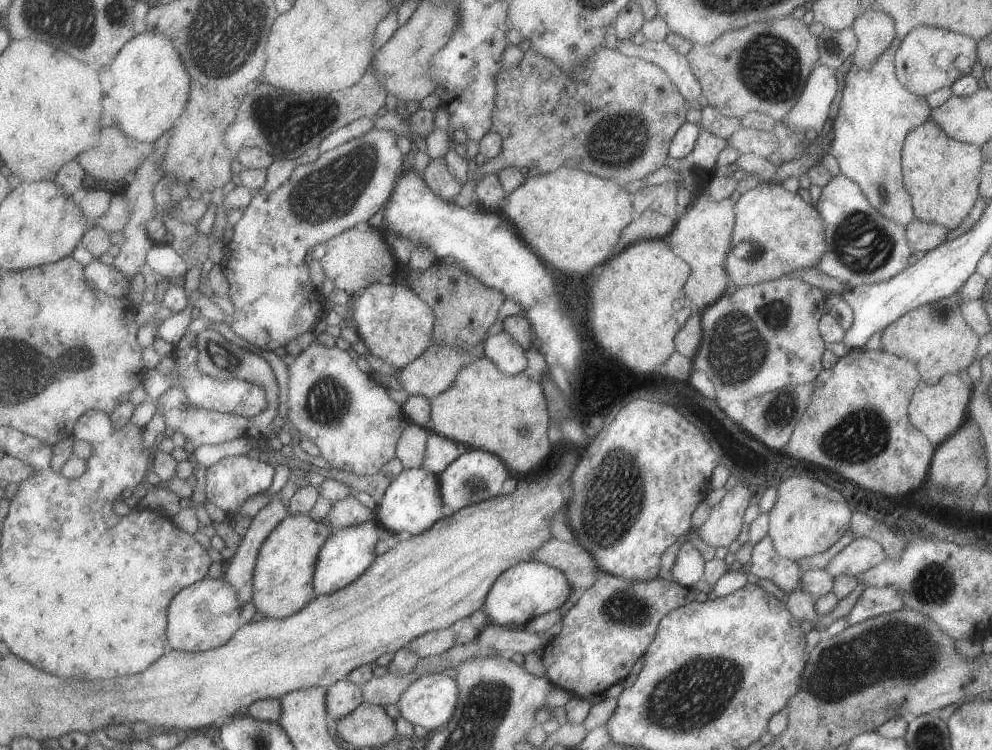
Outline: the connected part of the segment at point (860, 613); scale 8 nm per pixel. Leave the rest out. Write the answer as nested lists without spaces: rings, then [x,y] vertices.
[[[893,586],[866,587],[849,612],[848,625],[853,625],[869,618],[899,611],[903,608],[903,594]]]

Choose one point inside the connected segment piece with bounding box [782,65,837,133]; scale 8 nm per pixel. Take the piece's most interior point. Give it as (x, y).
(812, 110)

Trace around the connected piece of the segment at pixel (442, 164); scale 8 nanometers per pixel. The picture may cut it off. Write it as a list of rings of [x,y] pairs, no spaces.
[[[444,157],[434,159],[424,177],[432,190],[435,190],[442,198],[449,201],[453,201],[457,196],[461,195],[464,180],[466,181],[466,179],[458,178],[457,175],[451,172],[451,168]]]

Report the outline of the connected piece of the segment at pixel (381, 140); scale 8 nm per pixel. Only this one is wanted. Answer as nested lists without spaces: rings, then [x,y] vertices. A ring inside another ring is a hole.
[[[376,127],[363,137],[351,140],[334,150],[325,152],[317,161],[308,163],[306,165],[298,165],[292,178],[288,183],[284,184],[282,188],[276,190],[276,192],[268,193],[266,191],[257,192],[253,198],[252,204],[245,210],[244,216],[238,224],[235,226],[236,234],[233,240],[228,244],[228,258],[225,258],[222,262],[222,270],[227,276],[227,280],[230,281],[230,287],[232,294],[232,302],[236,307],[236,313],[231,319],[234,330],[249,340],[253,345],[257,345],[266,351],[278,350],[278,348],[284,348],[288,346],[292,340],[300,338],[302,334],[306,332],[319,332],[323,325],[323,320],[328,314],[328,310],[325,311],[325,297],[322,295],[322,291],[318,289],[318,286],[314,284],[312,280],[312,272],[310,272],[310,260],[314,246],[318,244],[324,244],[329,242],[335,236],[358,226],[360,222],[369,222],[372,217],[375,217],[381,210],[387,208],[391,202],[391,198],[395,193],[395,188],[399,183],[399,179],[405,172],[405,162],[407,161],[407,155],[404,154],[403,148],[399,145],[399,134],[396,131],[389,131]]]

